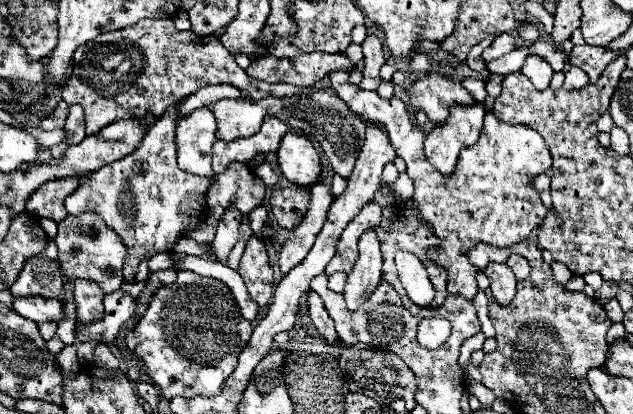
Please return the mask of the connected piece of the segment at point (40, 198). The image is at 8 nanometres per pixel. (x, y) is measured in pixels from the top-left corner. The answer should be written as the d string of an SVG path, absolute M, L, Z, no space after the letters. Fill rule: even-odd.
M68 176L54 182L44 182L26 202L26 212L34 218L50 218L60 222L68 216L64 208L64 198L74 192L80 184L80 176Z

